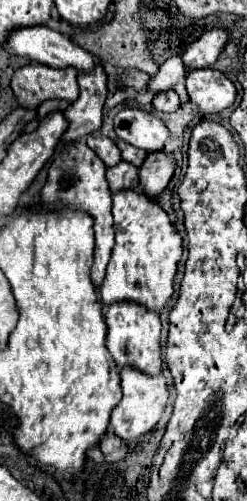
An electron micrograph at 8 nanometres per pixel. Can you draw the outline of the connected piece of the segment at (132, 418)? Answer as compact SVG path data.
M124 367L120 371L120 379L122 379L122 399L116 405L116 409L112 409L112 417L110 417L110 429L122 437L124 441L128 439L136 439L140 435L146 435L148 431L154 429L154 425L158 423L164 407L166 407L166 399L168 399L168 389L166 389L166 379L164 375L156 375L156 377L148 377L146 373L140 373L140 369L132 369L132 367Z

